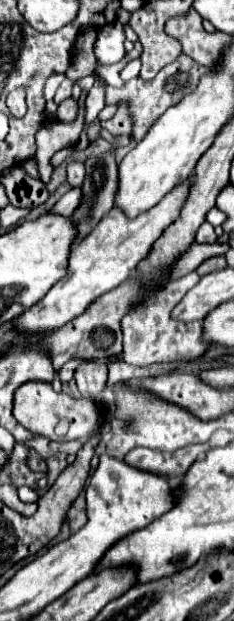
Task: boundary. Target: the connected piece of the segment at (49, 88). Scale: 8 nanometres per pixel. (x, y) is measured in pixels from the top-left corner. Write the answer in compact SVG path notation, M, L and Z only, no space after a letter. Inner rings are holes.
M52 74L46 80L46 84L44 84L44 98L46 100L52 100L54 98L54 94L56 94L56 90L58 90L58 86L60 86L62 80L64 80L64 76L60 76L60 74Z

